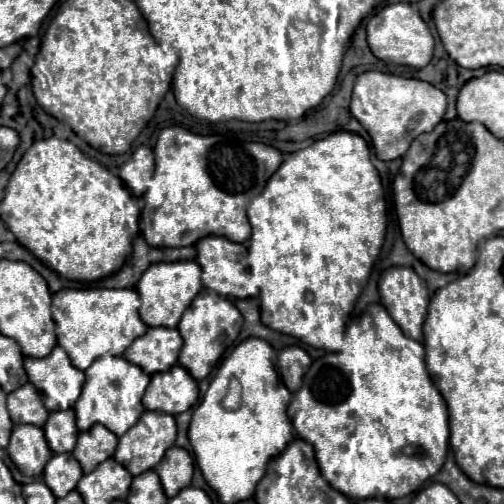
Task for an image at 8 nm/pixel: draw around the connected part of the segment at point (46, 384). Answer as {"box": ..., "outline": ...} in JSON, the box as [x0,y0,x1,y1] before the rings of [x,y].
{"box":[25,346,85,410],"outline":[[[61,346],[45,358],[25,358],[29,382],[41,392],[47,410],[69,410],[75,406],[85,374],[75,368]]]}

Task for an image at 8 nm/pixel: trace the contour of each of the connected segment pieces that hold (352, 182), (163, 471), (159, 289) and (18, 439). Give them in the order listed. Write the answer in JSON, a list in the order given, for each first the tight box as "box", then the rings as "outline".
[{"box":[237,132,387,352],"outline":[[[333,132],[329,134],[327,138],[323,140],[317,140],[313,142],[311,146],[303,148],[303,150],[297,150],[297,152],[288,153],[283,155],[283,162],[281,168],[269,178],[265,190],[254,196],[247,206],[247,220],[251,222],[253,226],[253,236],[247,240],[247,242],[237,242],[243,244],[247,248],[247,256],[245,256],[245,264],[247,264],[247,272],[250,273],[251,280],[257,280],[259,282],[258,301],[261,302],[261,320],[265,326],[277,330],[277,332],[283,332],[283,334],[289,334],[289,336],[295,336],[299,338],[301,342],[307,342],[309,346],[313,348],[321,348],[321,350],[329,350],[329,352],[335,352],[343,346],[343,332],[345,332],[345,320],[347,316],[351,314],[353,306],[355,306],[355,300],[357,300],[363,286],[367,284],[367,278],[371,274],[371,268],[373,268],[373,262],[383,246],[383,240],[385,240],[385,233],[387,228],[387,216],[386,216],[386,198],[383,188],[381,188],[381,178],[379,178],[379,172],[377,168],[371,164],[369,160],[369,148],[367,148],[367,142],[359,136],[359,134],[353,134],[353,132]]]},{"box":[155,446,193,498],"outline":[[[171,446],[171,450],[167,450],[163,460],[155,468],[155,472],[161,478],[165,494],[169,498],[173,498],[179,490],[183,490],[183,486],[191,484],[191,478],[193,478],[193,458],[189,456],[189,452],[185,448]]]},{"box":[137,260,201,328],"outline":[[[195,260],[151,264],[137,284],[137,294],[141,296],[143,302],[139,308],[139,316],[147,326],[175,328],[185,308],[191,304],[191,300],[199,290],[201,290],[201,274],[199,274],[199,264]]]},{"box":[7,424,47,476],"outline":[[[17,424],[13,428],[7,452],[25,476],[43,474],[43,466],[47,464],[47,440],[39,426]]]}]

